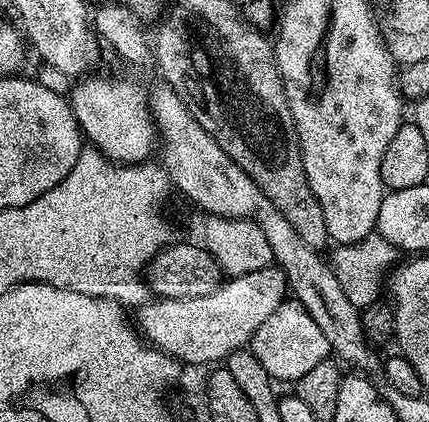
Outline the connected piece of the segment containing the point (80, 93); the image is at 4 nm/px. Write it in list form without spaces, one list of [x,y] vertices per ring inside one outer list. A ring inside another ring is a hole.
[[[86,76],[73,89],[73,114],[84,140],[110,161],[119,165],[140,165],[154,156],[159,145],[157,125],[147,108],[147,97],[133,81],[112,81],[109,77]]]

